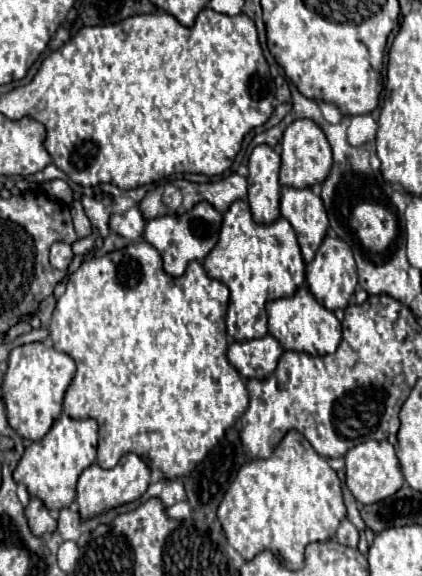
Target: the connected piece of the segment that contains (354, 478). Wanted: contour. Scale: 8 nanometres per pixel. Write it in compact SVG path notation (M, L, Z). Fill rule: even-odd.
M370 440L370 442L362 442L354 446L346 454L346 484L352 490L354 498L362 504L374 504L396 494L404 484L404 476L402 476L400 460L396 456L394 446L386 440L382 442Z

